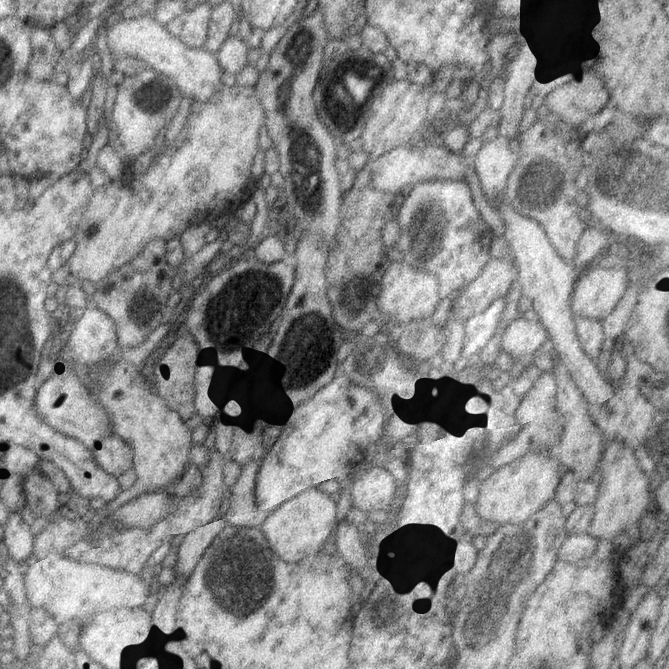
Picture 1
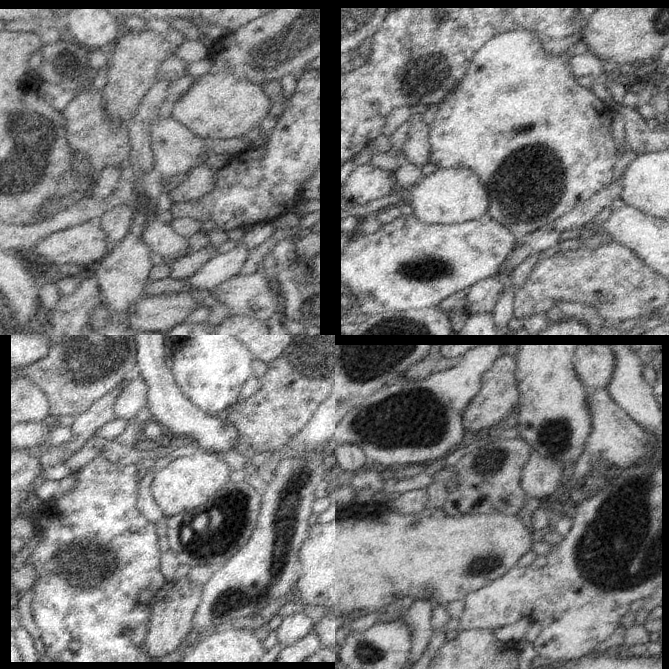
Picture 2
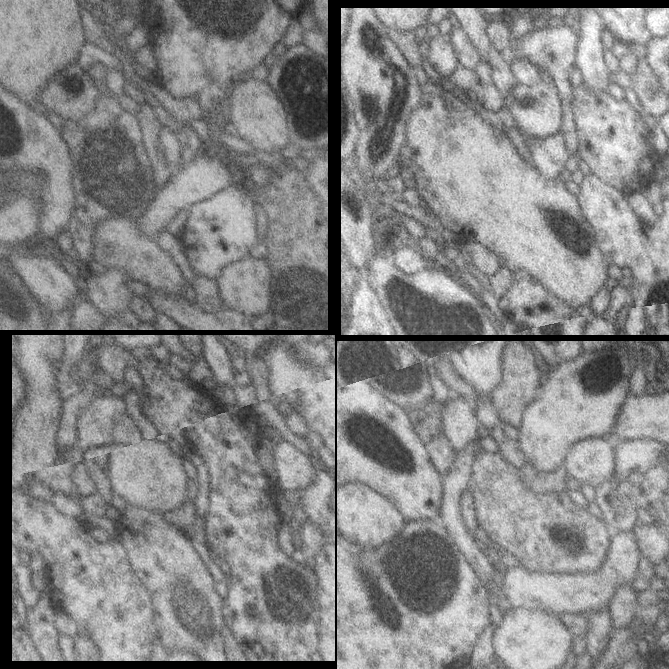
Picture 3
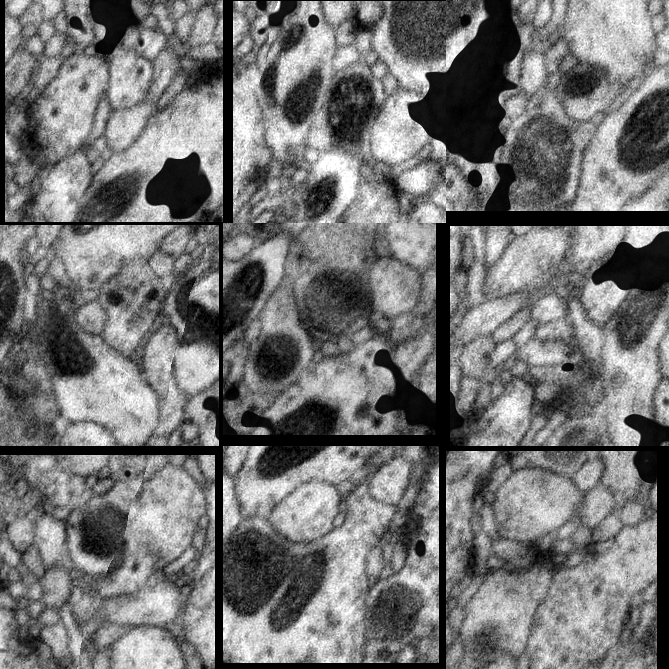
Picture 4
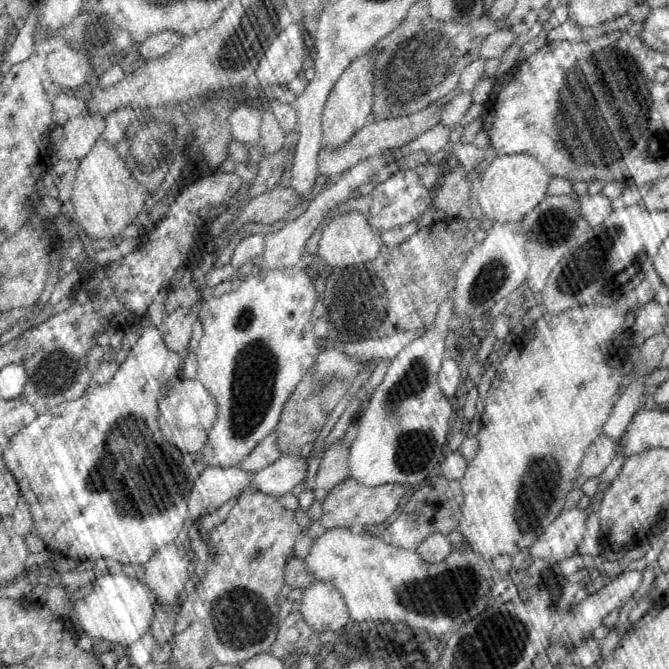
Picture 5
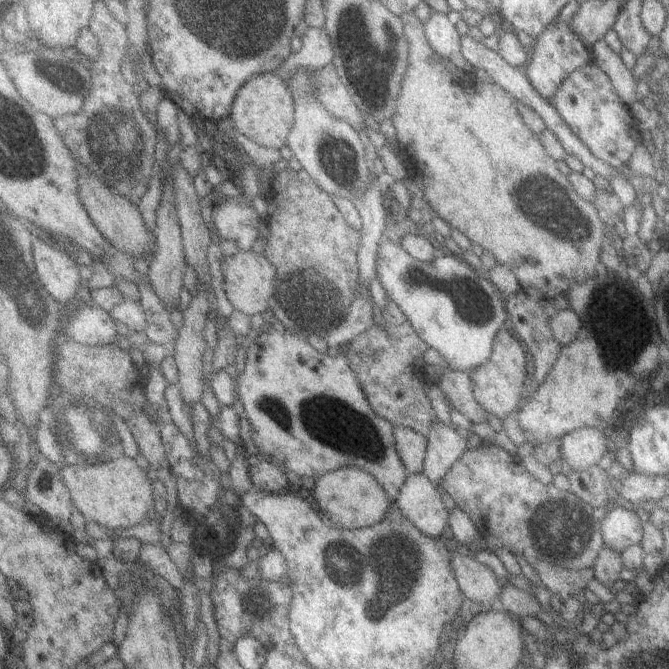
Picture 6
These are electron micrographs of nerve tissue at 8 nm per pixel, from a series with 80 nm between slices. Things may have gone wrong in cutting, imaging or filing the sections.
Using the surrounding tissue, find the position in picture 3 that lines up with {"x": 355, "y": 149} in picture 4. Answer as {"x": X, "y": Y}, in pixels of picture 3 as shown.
{"x": 300, "y": 135}

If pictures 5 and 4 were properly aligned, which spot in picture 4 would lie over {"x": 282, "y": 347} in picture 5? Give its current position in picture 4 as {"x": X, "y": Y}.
{"x": 329, "y": 388}

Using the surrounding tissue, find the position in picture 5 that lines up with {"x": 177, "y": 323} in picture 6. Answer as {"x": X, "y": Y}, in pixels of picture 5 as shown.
{"x": 283, "y": 185}

